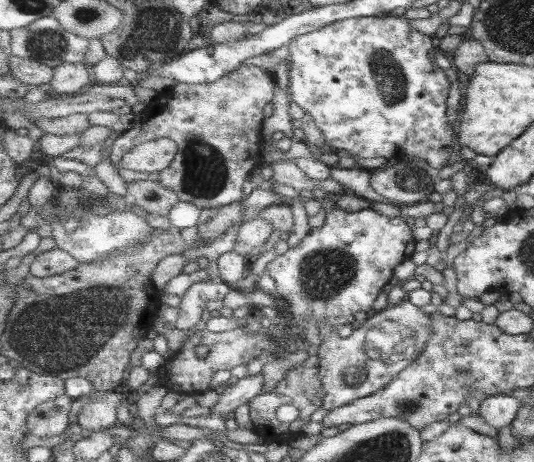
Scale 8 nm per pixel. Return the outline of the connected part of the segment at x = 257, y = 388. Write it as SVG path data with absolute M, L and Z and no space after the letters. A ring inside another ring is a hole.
M263 372L237 380L222 392L218 403L207 415L218 414L221 417L222 414L234 412L244 404L251 404L264 392L266 381L266 375Z

